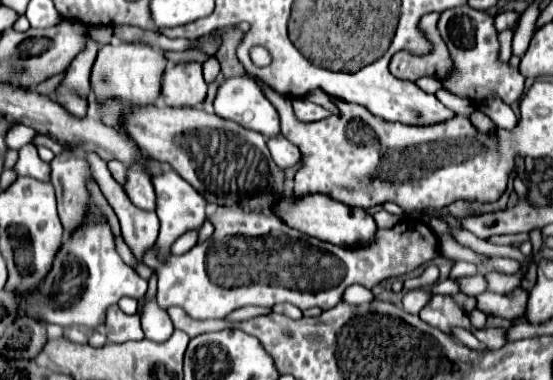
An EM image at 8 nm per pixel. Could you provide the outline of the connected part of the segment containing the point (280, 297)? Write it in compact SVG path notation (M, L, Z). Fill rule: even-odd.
M219 207L211 215L211 223L215 227L215 233L211 235L211 239L207 239L205 243L197 243L191 251L183 255L171 255L165 265L159 263L155 247L147 251L143 263L159 273L157 303L163 309L177 305L185 309L185 313L193 319L223 319L231 311L239 307L247 307L247 305L273 307L277 303L293 303L299 309L309 309L309 307L331 309L341 301L341 293L349 285L359 283L367 289L373 289L381 281L411 273L419 265L439 255L437 235L431 233L431 229L417 219L403 219L391 229L377 229L373 243L357 245L357 247L341 247L341 245L319 241L287 225L281 225L281 221L275 215L253 213L239 207ZM233 237L243 237L245 241L223 241L223 239L233 239Z

